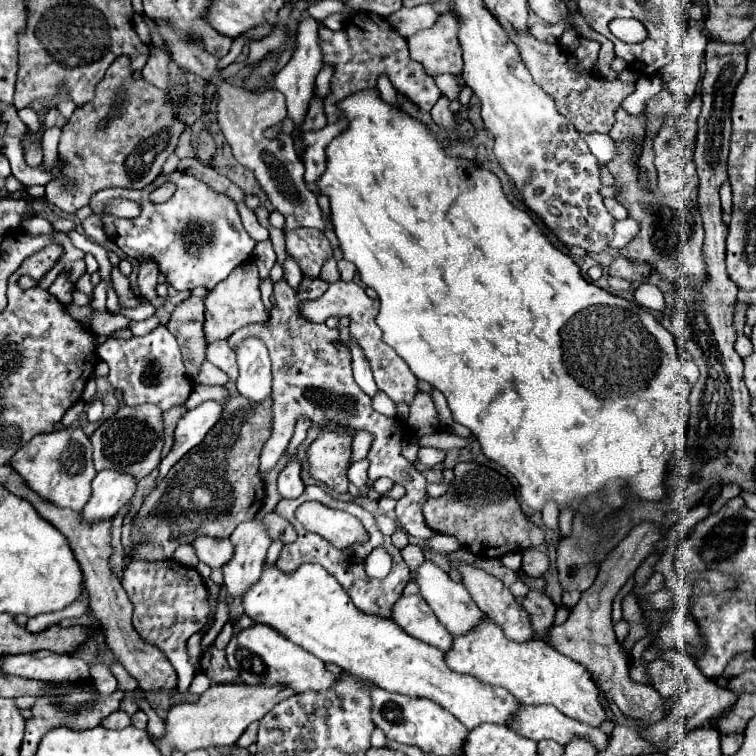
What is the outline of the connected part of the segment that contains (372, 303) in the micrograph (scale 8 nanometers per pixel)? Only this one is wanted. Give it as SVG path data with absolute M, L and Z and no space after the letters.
M341 280L335 282L335 284L329 284L329 290L321 298L317 298L317 300L303 300L299 304L299 314L305 320L311 320L311 322L324 323L332 316L335 316L335 318L349 318L351 338L363 350L379 390L385 392L395 404L401 404L401 402L403 404L411 404L413 396L419 392L419 388L417 388L419 380L413 376L413 372L409 370L405 360L401 360L401 356L389 344L383 342L381 328L375 322L377 312L379 312L379 300L371 300L359 284L355 284L355 282L341 282Z

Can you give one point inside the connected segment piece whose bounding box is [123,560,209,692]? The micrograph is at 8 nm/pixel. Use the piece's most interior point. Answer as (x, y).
(170, 602)

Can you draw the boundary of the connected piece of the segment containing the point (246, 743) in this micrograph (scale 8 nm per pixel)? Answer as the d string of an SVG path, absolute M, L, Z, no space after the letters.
M253 722L253 724L249 724L249 728L241 734L241 738L237 740L237 744L241 744L243 748L249 748L255 740L257 740L257 726L259 726L259 722Z

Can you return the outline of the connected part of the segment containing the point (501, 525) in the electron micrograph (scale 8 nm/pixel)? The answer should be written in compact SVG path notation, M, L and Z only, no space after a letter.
M459 462L453 472L455 480L451 492L441 498L429 498L423 506L429 528L455 536L479 558L501 558L509 552L521 552L543 544L545 532L523 514L513 484L503 474L477 462Z

